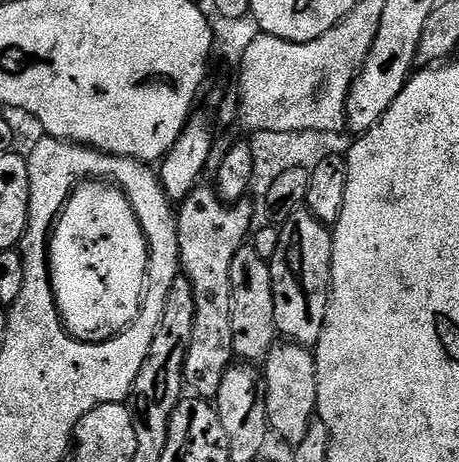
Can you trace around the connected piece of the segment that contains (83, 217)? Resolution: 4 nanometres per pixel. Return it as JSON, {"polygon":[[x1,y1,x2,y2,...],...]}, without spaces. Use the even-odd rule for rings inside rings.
{"polygon":[[105,176,103,179,97,179,97,177,87,177,91,181,97,181,99,185,85,185,77,191,75,199,71,201,69,205,69,211,65,213,65,219,59,227,59,233,57,233,57,241,53,245,53,275,55,275,55,287,57,287,57,303,55,309,67,315,67,328,72,337,77,341,86,341,89,348,96,348,98,345,103,346,108,344,111,339,120,340,121,337,127,332,132,332,132,328,136,325,137,321,144,314,146,301,149,296,149,285,151,283,152,276,152,260,151,260,151,243,147,243,147,235,145,229,142,227,141,218,136,214,137,207,133,203,133,198,127,196,127,191,123,187,119,188,119,193,111,191,111,189,105,189]]}

